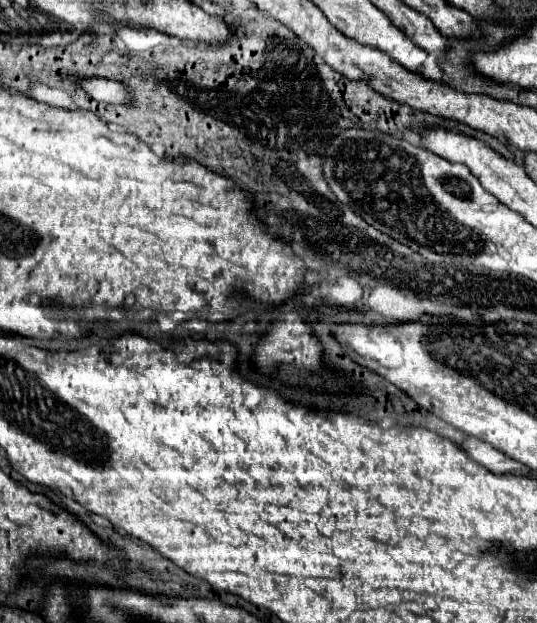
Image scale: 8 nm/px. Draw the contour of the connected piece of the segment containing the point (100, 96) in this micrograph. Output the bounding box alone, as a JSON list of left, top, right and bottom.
[81,78,129,104]

